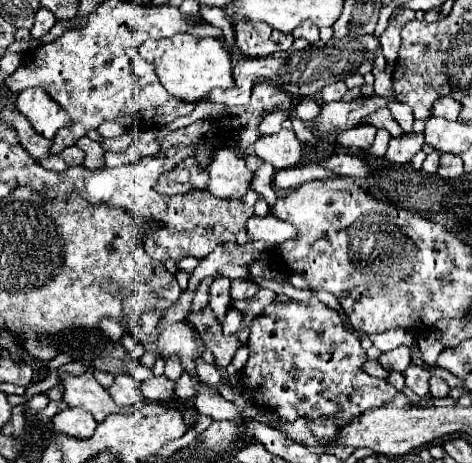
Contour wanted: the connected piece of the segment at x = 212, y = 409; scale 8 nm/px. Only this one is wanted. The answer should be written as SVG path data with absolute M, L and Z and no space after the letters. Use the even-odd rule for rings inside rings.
M200 386L196 392L196 400L194 406L200 414L204 416L212 416L216 420L236 420L242 422L244 418L240 416L240 408L236 408L234 404L226 402L216 390L208 388L208 386Z

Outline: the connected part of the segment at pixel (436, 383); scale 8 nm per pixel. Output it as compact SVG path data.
M430 378L430 394L432 394L434 398L442 398L442 396L446 396L446 394L448 394L448 386L446 386L446 382L440 380L440 378Z

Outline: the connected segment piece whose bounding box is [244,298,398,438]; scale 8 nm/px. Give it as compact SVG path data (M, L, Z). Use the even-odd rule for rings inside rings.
M310 298L308 302L291 300L279 306L270 304L264 314L252 322L248 350L244 396L256 404L280 410L280 416L290 422L298 416L310 420L324 414L332 416L328 424L316 426L320 438L332 438L344 418L354 418L372 406L384 406L398 392L386 380L372 378L360 370L366 350L356 336L344 330L340 314L318 298Z

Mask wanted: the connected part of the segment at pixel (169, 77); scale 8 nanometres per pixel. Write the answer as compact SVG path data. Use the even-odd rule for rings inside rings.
M176 34L170 38L164 38L158 46L144 48L144 58L158 66L158 80L166 91L178 100L196 102L210 94L214 88L228 90L234 86L232 78L232 62L228 58L226 48L222 48L218 38L196 38L192 34ZM164 58L164 60L162 60Z

